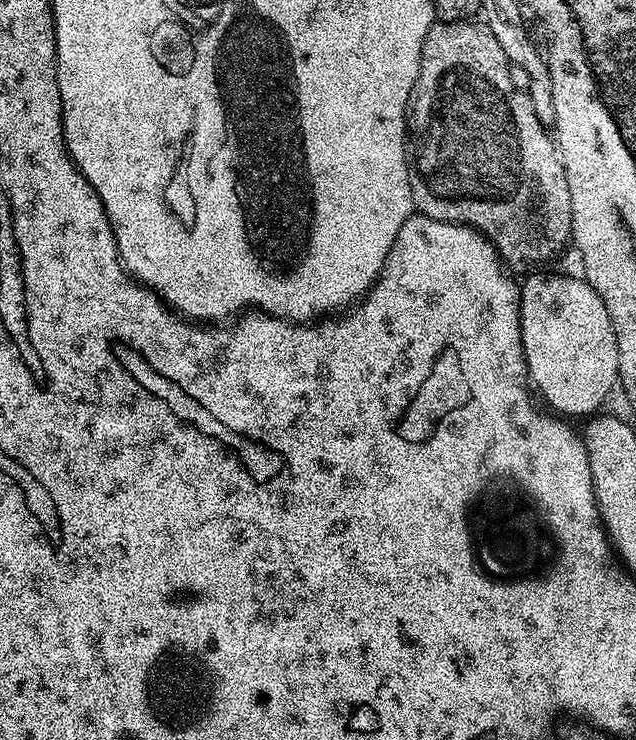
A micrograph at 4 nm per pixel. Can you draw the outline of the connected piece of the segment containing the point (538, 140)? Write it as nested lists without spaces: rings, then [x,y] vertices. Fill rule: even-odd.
[[[469,18],[450,22],[449,24],[437,22],[433,24],[431,30],[426,34],[426,42],[422,46],[422,58],[420,59],[420,73],[416,79],[414,90],[408,99],[408,111],[406,119],[408,131],[406,139],[408,141],[408,173],[410,174],[410,186],[412,187],[412,198],[415,207],[421,213],[435,220],[445,220],[451,224],[465,224],[467,228],[474,228],[478,232],[483,232],[496,248],[500,259],[503,260],[505,269],[513,273],[531,273],[539,269],[539,264],[544,264],[547,260],[552,260],[564,247],[569,247],[572,239],[572,211],[570,210],[570,186],[568,177],[564,174],[564,163],[560,161],[558,149],[550,135],[549,129],[544,127],[538,120],[531,104],[531,98],[527,92],[518,90],[510,80],[510,70],[512,64],[506,54],[503,53],[494,34],[483,22],[477,22]]]

